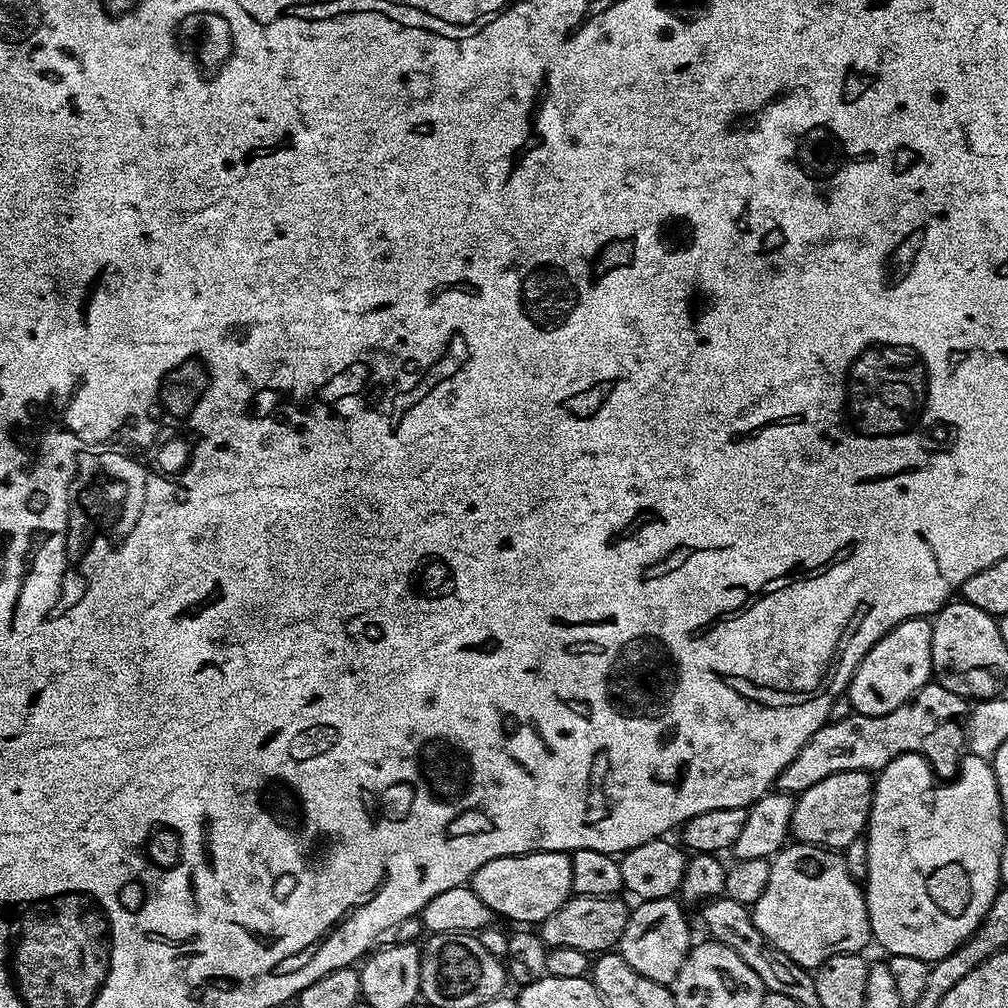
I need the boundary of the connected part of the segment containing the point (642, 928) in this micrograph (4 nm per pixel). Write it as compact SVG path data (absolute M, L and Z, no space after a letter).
M667 896L657 900L641 900L629 911L618 951L630 970L638 970L638 974L642 974L642 978L650 978L650 982L675 985L678 970L682 970L682 962L686 962L688 951L694 943L688 916L683 910L679 899Z

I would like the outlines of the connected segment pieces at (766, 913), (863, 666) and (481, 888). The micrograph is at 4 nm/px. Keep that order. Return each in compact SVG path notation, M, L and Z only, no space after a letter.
M789 843L770 860L770 882L758 902L751 905L750 915L754 926L771 944L778 946L782 954L794 958L798 966L815 970L826 958L843 952L863 953L872 940L872 927L868 917L868 901L861 881L850 874L848 863L839 851L819 848L816 844Z
M917 618L907 620L891 628L856 667L856 673L848 683L846 695L852 703L852 711L858 716L881 716L898 710L922 686L933 679L932 670L932 620Z
M528 852L524 856L494 858L494 862L486 862L486 866L472 875L470 887L497 917L505 916L506 919L513 920L516 926L538 926L573 895L572 857L567 852Z

